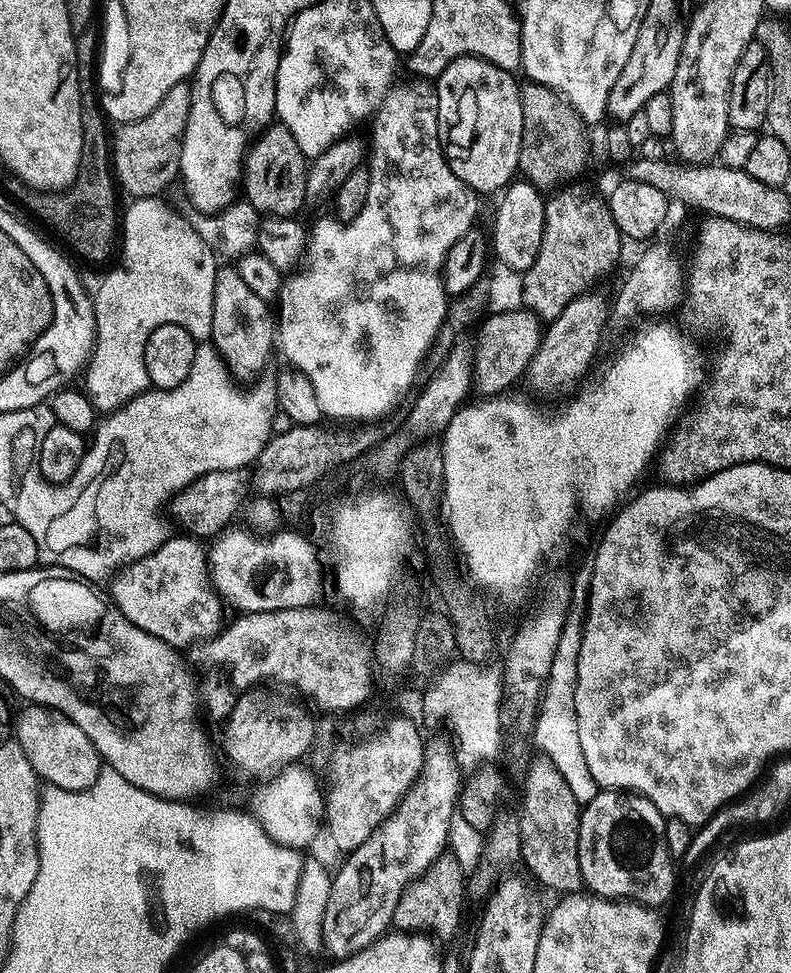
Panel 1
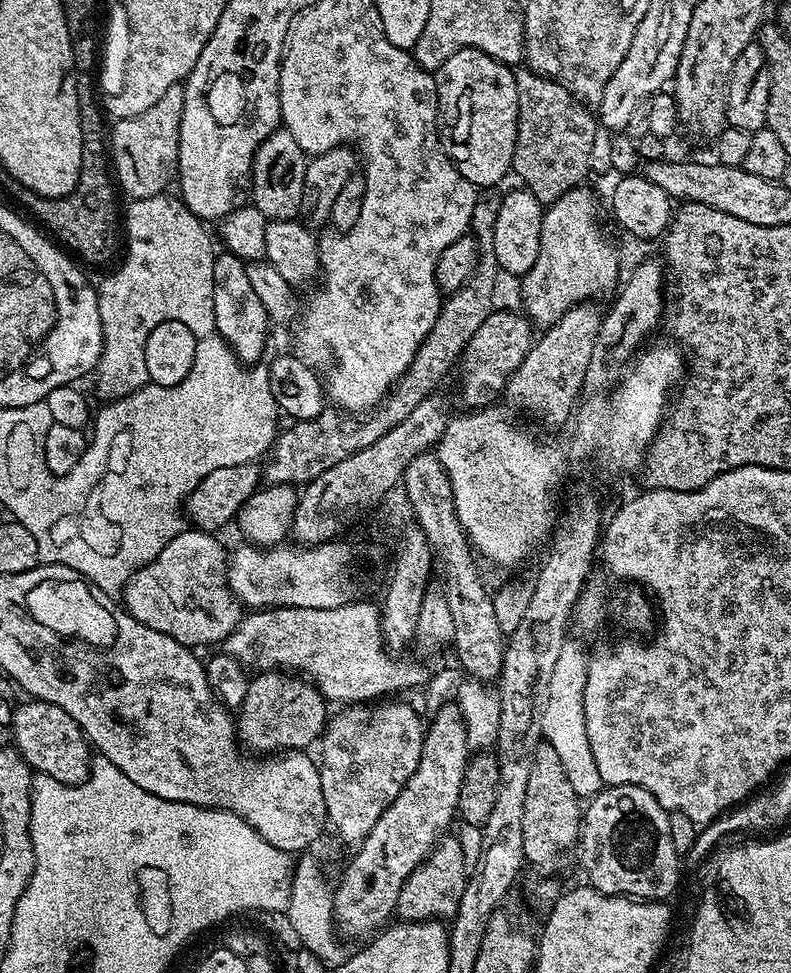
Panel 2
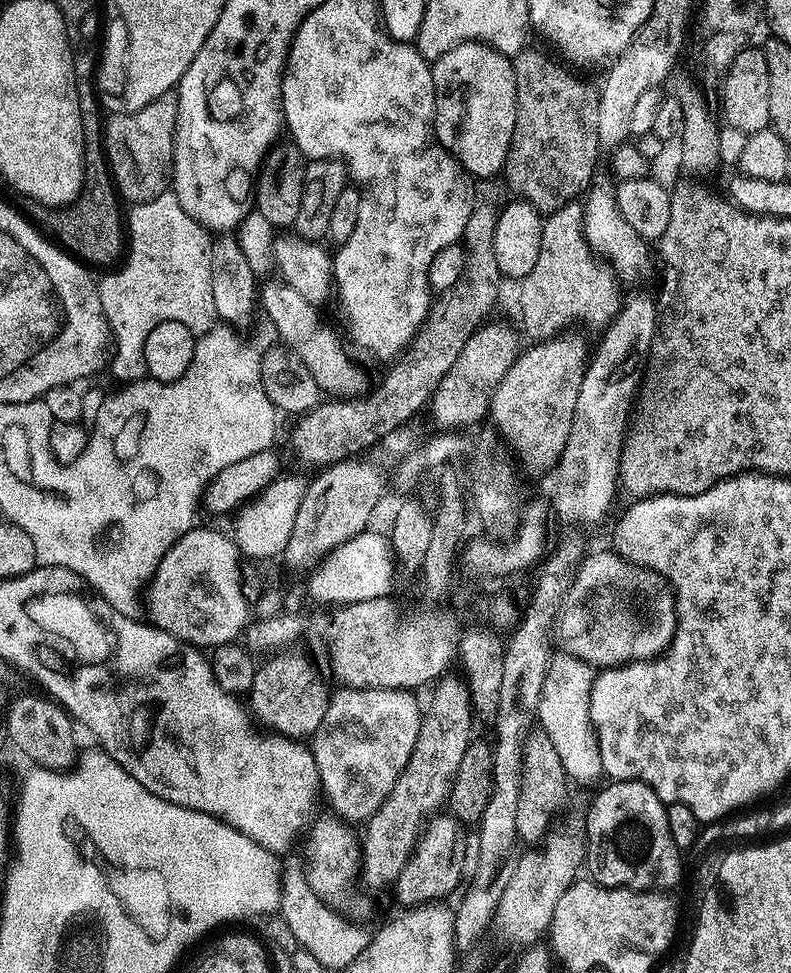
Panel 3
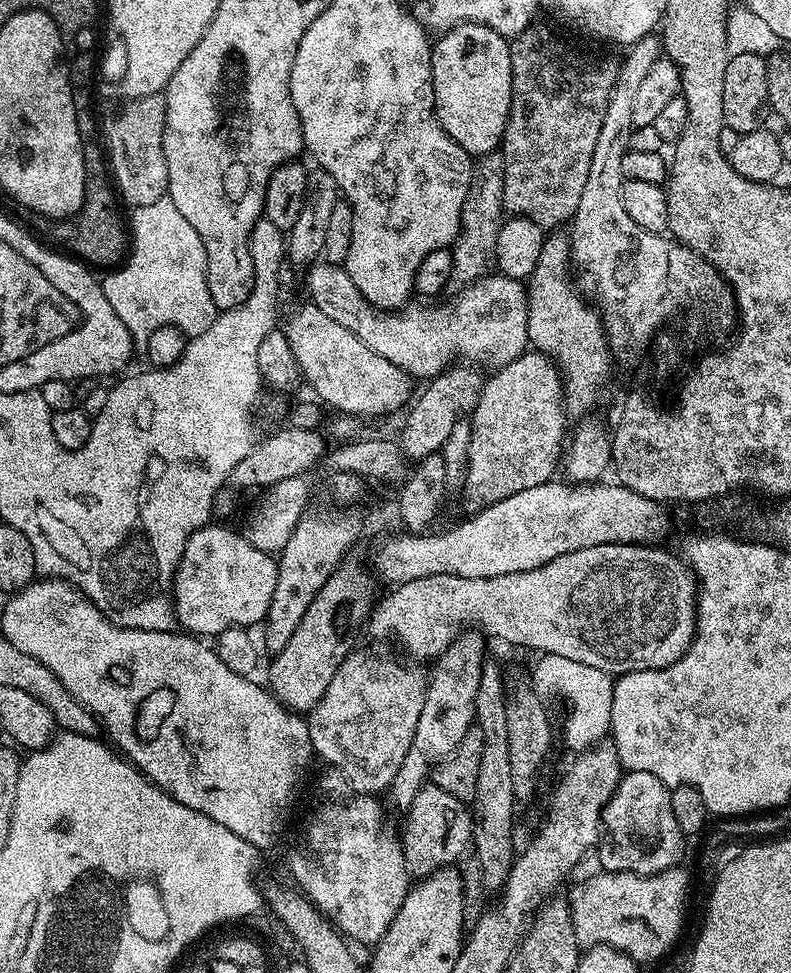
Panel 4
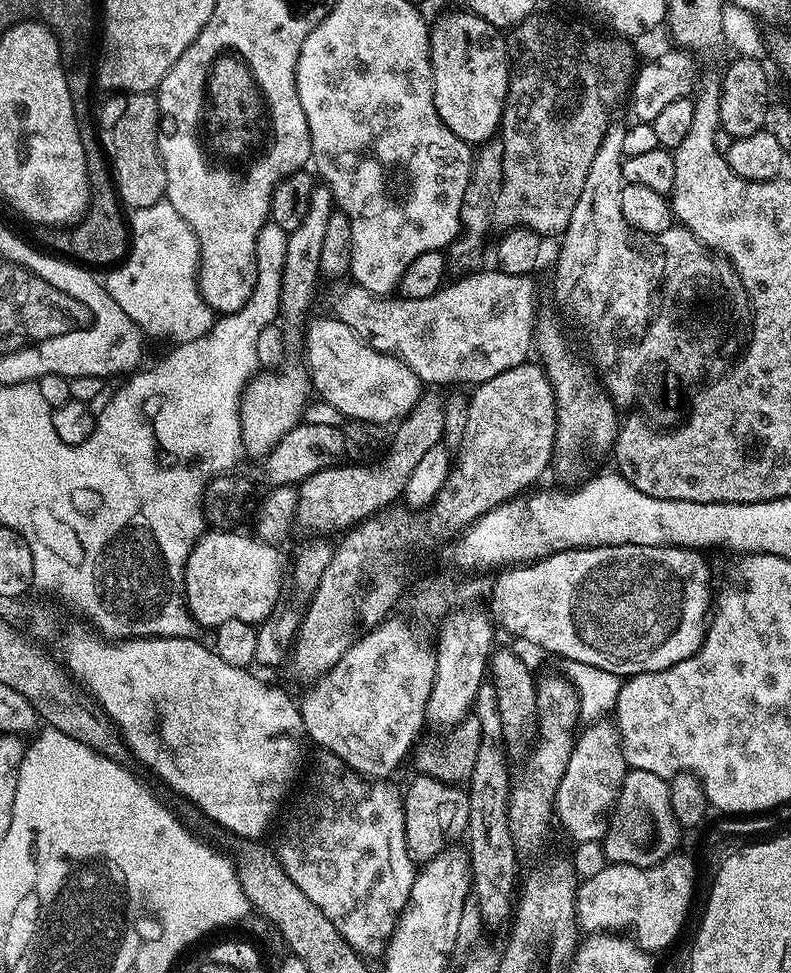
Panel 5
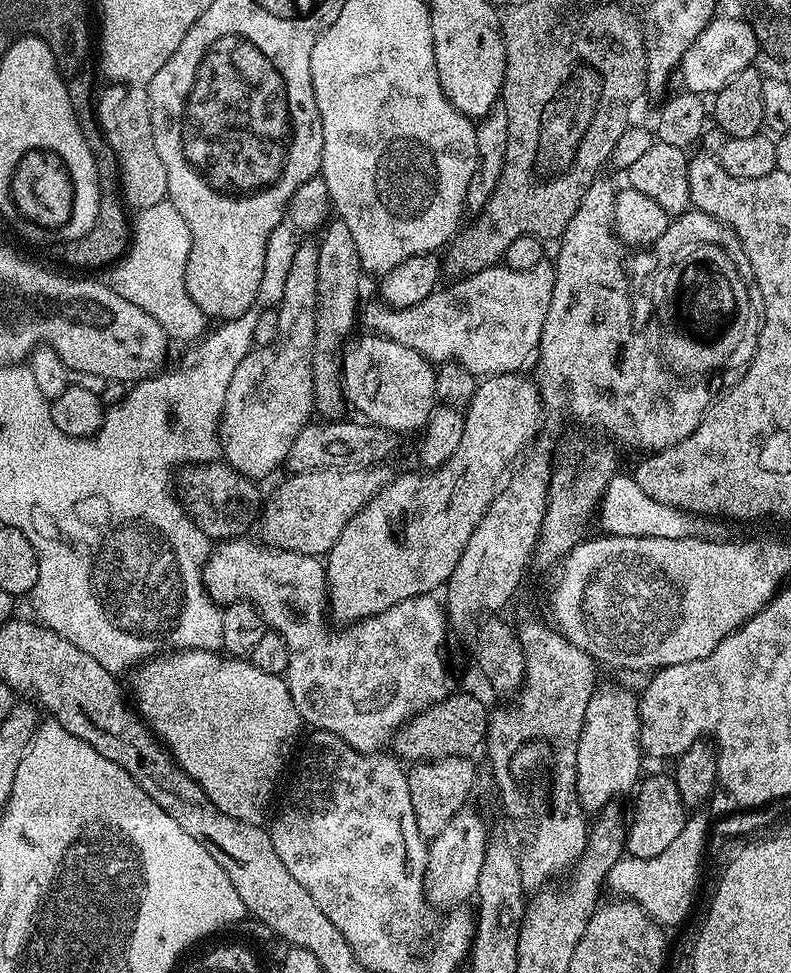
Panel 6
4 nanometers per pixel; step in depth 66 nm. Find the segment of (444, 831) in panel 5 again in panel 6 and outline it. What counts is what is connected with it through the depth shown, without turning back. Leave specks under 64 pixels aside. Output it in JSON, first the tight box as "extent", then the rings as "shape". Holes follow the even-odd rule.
{"extent":[407,756,476,838],"shape":[[[447,756],[441,760],[416,762],[407,769],[410,786],[410,806],[414,810],[416,829],[421,837],[431,838],[442,834],[450,820],[465,811],[468,795],[476,784],[476,768],[466,756]]]}

